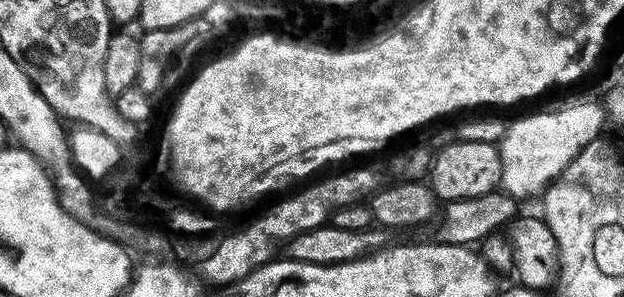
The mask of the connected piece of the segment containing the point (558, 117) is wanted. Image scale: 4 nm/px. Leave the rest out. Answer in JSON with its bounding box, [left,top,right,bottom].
[498,102,607,199]

